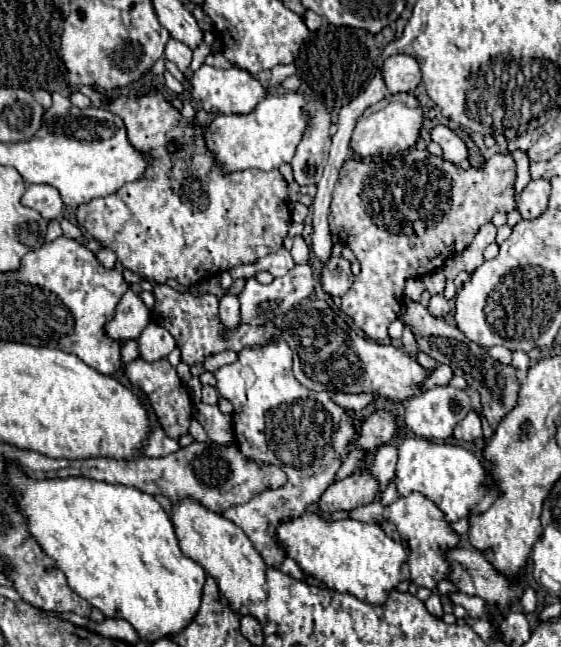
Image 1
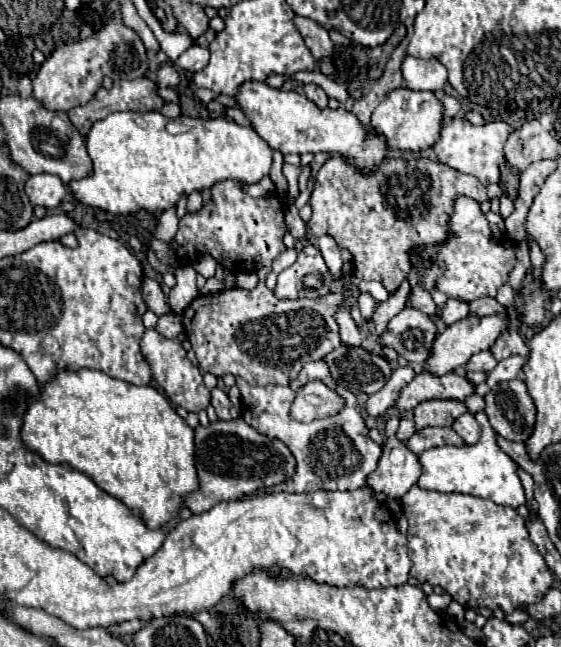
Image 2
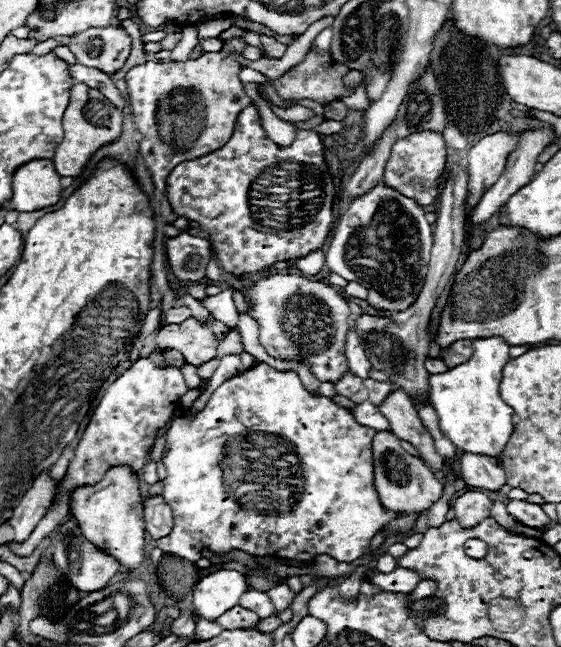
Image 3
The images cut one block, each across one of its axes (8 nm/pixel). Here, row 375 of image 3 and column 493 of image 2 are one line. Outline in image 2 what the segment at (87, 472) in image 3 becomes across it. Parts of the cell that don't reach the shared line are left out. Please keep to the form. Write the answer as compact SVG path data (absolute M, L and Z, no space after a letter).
M452 118L442 126L438 142L432 146L438 160L462 174L476 176L484 186L500 180L498 164L504 160L502 148L512 128L506 122L488 122L484 126L472 126L466 118Z

